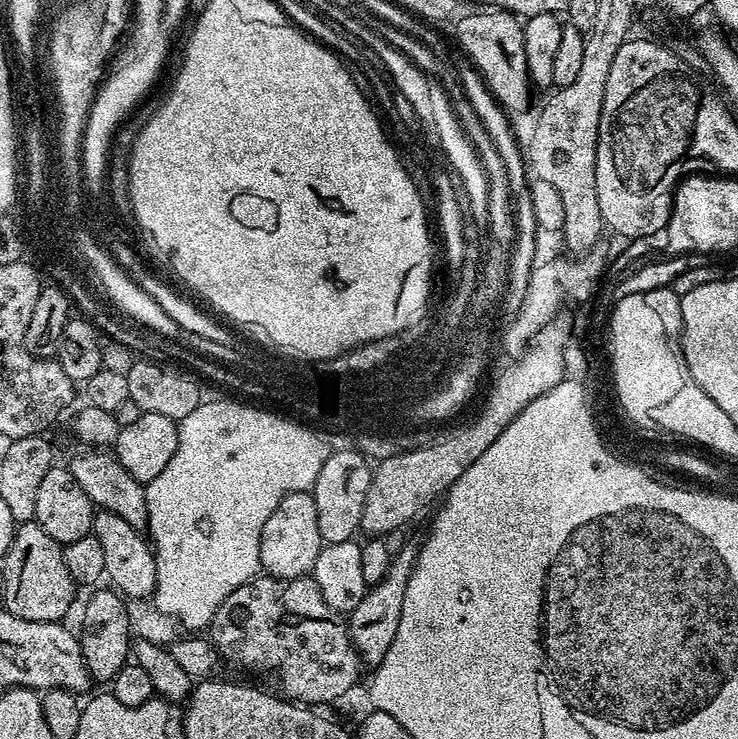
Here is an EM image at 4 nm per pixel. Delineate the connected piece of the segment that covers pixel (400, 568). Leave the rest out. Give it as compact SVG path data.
M404 543L402 550L392 553L392 561L386 574L377 584L371 585L362 602L358 602L358 606L347 613L346 623L352 637L352 647L365 665L380 664L382 658L386 658L386 650L390 650L390 642L394 642L394 634L398 634L398 621L402 619L402 601L406 598L406 586L410 582L410 574L419 553L419 543Z

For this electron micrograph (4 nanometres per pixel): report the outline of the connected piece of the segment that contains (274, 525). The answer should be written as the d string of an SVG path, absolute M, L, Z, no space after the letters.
M311 491L291 492L274 506L274 514L266 518L266 526L262 526L262 538L260 539L260 566L267 575L277 576L279 580L293 580L299 576L307 576L311 573L314 562L318 562L320 549L325 545L322 534L318 530L318 506L314 506L314 498Z

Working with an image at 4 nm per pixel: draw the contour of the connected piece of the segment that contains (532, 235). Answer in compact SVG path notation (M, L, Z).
M457 55L454 71L462 82L462 90L466 90L466 98L470 98L470 106L474 106L474 114L482 118L482 126L486 126L486 134L494 141L494 146L498 146L498 155L502 162L506 162L506 178L510 178L510 194L512 195L512 212L516 216L516 221L520 223L519 234L520 244L516 244L516 260L512 260L512 278L519 283L524 276L526 265L531 266L537 263L536 256L536 236L538 229L534 218L534 202L530 199L530 169L526 163L526 152L516 141L516 132L512 129L509 113L494 98L494 94L488 89L488 83L484 80L479 70L473 66L472 61L467 56Z

